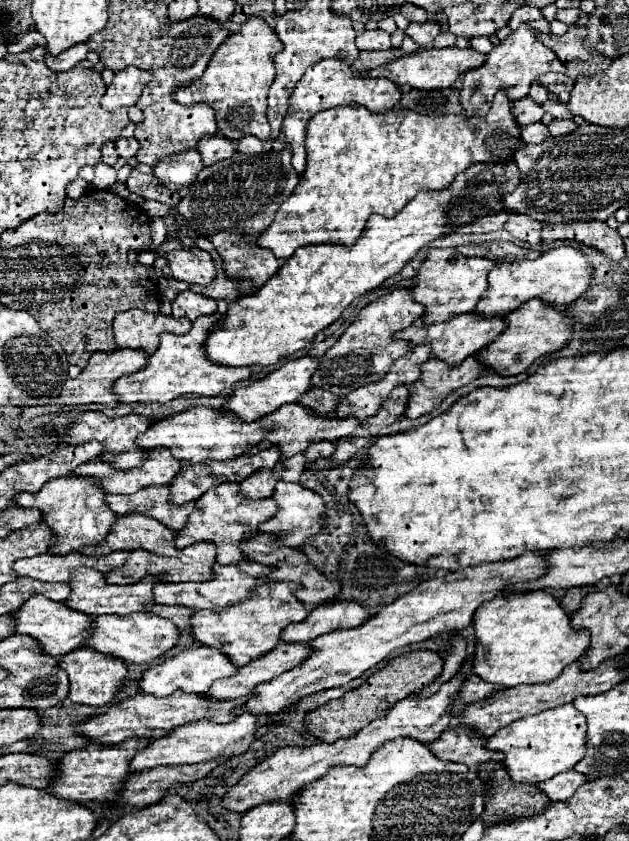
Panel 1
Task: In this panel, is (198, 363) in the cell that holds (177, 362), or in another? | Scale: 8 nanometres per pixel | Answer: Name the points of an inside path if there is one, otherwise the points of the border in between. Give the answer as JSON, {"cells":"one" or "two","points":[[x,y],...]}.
{"cells":"one","points":[[186,365]]}

